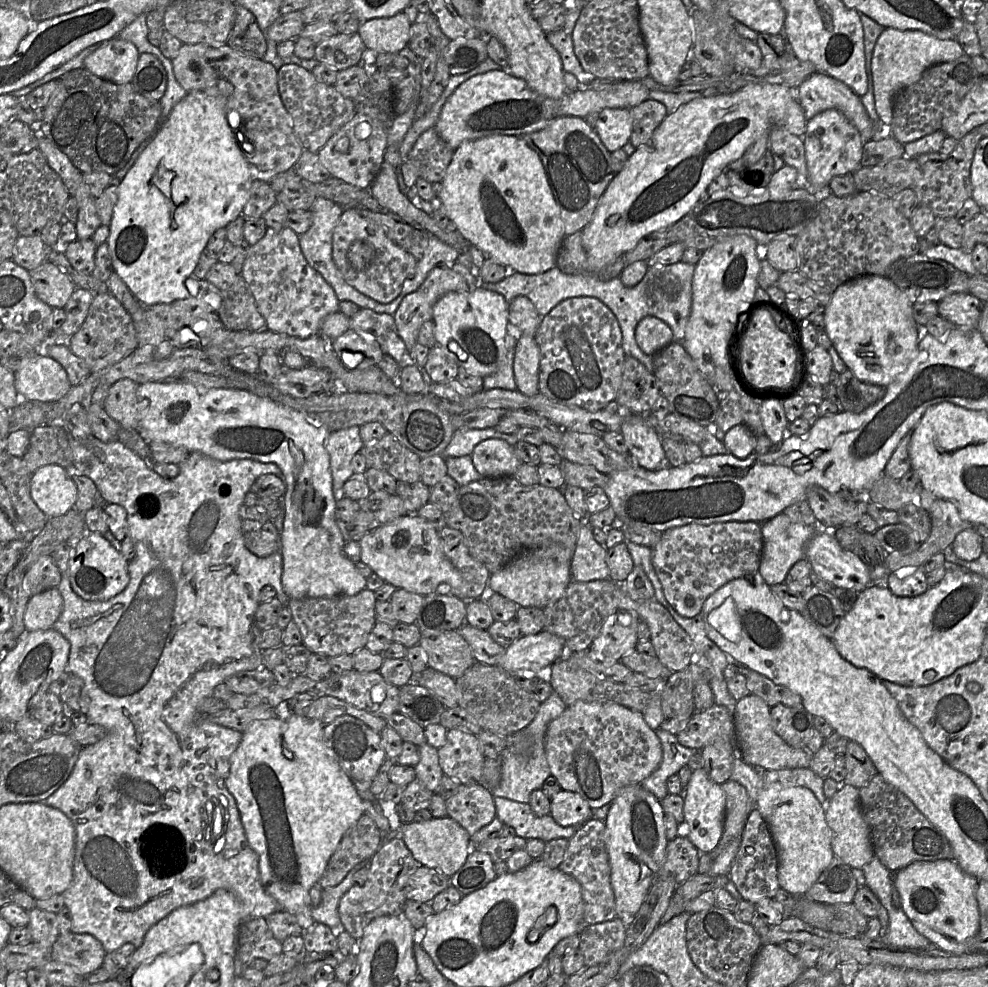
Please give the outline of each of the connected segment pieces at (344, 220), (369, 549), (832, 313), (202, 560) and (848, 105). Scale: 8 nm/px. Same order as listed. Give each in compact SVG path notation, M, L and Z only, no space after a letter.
M344 207L332 236L332 257L348 284L380 303L392 302L415 275L418 259L390 240L355 207Z
M417 514L381 524L359 541L361 560L385 583L422 596L459 587L463 578L442 551L439 530Z
M862 275L851 279L844 284L838 286L832 294L832 297L824 310L825 331L836 349L841 359L844 361L846 367L853 372L853 374L862 382L886 387L891 384L901 373L905 372L911 361L917 355L917 348L919 340L922 338L924 326L919 326L913 317L913 306L907 295L899 289L891 280L885 276L880 275Z
M68 434L68 441L73 455L72 474L88 476L107 503L118 504L126 510L127 536L136 544L136 556L128 564L129 583L113 598L106 601L87 601L80 598L71 588L67 574L61 576L57 587L63 598L63 610L52 628L70 643L66 672L78 676L85 684L89 697L87 723L100 725L106 730L103 739L81 748L68 779L43 801L46 805L63 812L75 827L73 879L70 886L62 893L64 905L72 917L71 931L94 936L101 942L106 953L117 950L126 943L138 948L142 945L147 931L174 909L204 900L219 889L229 891L241 903L243 921L266 918L275 912L283 911L261 883L257 856L248 844L235 800L226 788L231 759L241 743L243 734L235 729L213 723L199 712L200 702L212 697L216 685L224 683L226 678L239 671L263 666L260 649L262 631L255 622L261 589L271 585L276 590L276 597L282 605L288 607L290 599L281 583L283 558L280 549L267 557L258 557L250 552L244 542L242 518L239 514L246 493L250 491L259 476L271 473L284 480L283 473L275 463L262 463L252 459L219 461L202 453L193 452L179 464L180 472L176 477L164 478L151 469L150 462L146 462L119 440L104 443L93 437L89 441L77 441Z
M814 73L796 89L796 99L803 108L806 120L818 113L836 109L859 131L863 141L871 140L876 125L868 116L861 97L846 84L821 73Z

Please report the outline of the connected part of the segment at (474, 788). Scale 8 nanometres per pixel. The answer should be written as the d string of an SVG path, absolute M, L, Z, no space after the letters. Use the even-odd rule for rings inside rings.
M480 784L459 785L459 791L445 800L449 818L462 826L470 837L496 818L492 792Z

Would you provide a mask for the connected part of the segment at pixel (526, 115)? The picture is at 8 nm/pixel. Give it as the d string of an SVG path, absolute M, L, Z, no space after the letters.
M506 69L475 75L460 84L445 101L434 126L438 135L452 149L467 140L493 135L522 136L545 127L550 121L563 117L585 118L605 108L631 109L650 99L651 90L642 80L619 81L604 90L568 91L560 99L542 96L532 90L525 80L511 75Z

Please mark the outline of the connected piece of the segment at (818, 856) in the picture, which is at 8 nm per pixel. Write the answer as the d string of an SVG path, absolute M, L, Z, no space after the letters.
M779 783L763 786L758 794L755 808L767 823L777 848L780 887L795 896L805 896L835 856L826 812L808 788L787 787Z

